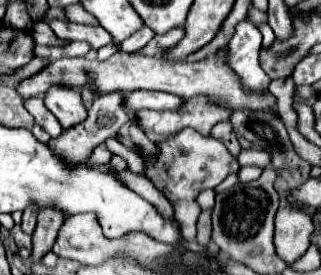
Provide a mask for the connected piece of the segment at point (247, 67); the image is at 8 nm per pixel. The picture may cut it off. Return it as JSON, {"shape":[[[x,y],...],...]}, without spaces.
{"shape":[[[250,21],[236,25],[236,33],[228,45],[228,65],[240,75],[246,89],[268,89],[270,77],[260,67],[258,55],[262,47],[262,33]]]}

